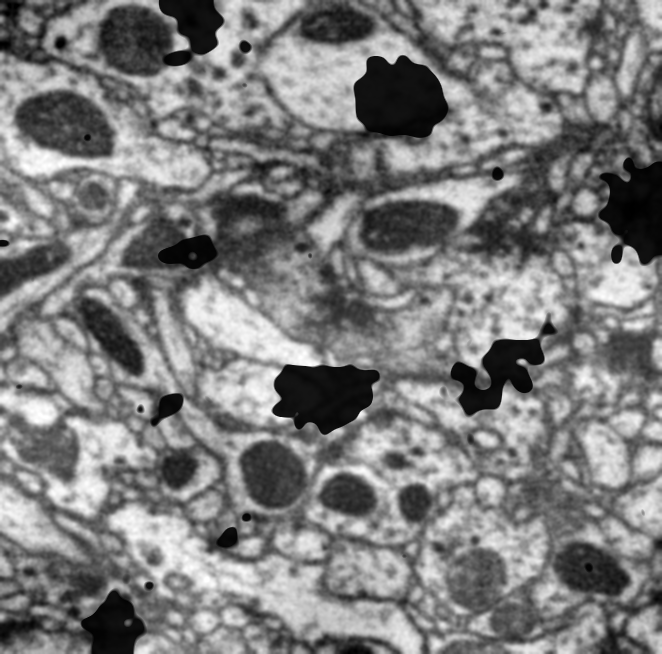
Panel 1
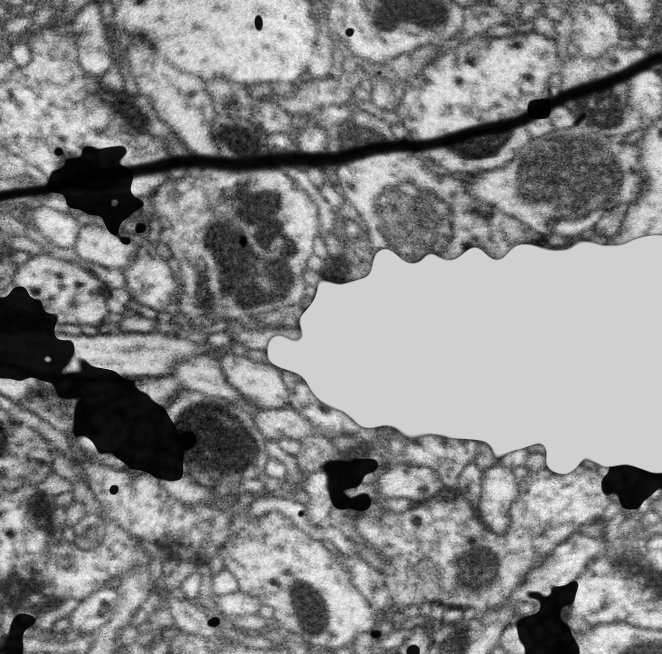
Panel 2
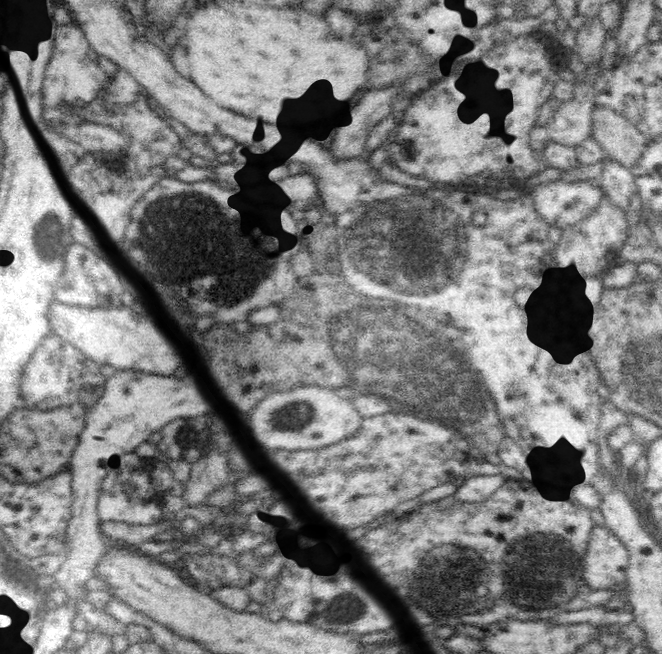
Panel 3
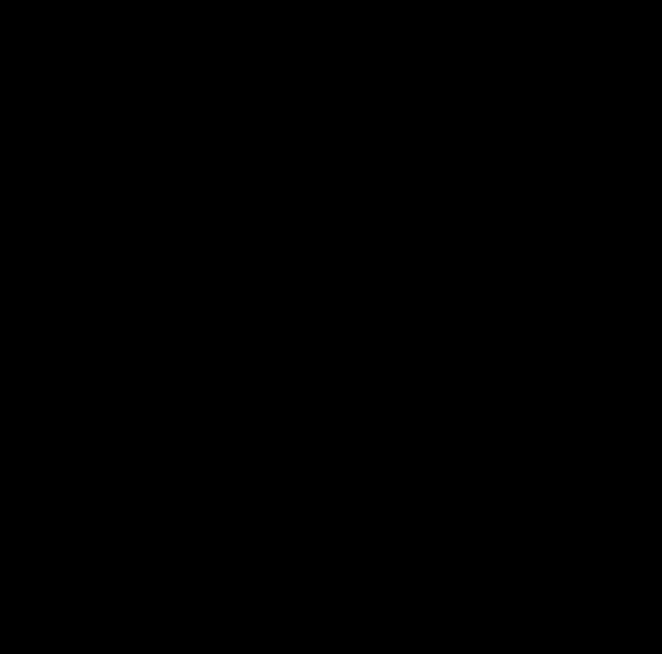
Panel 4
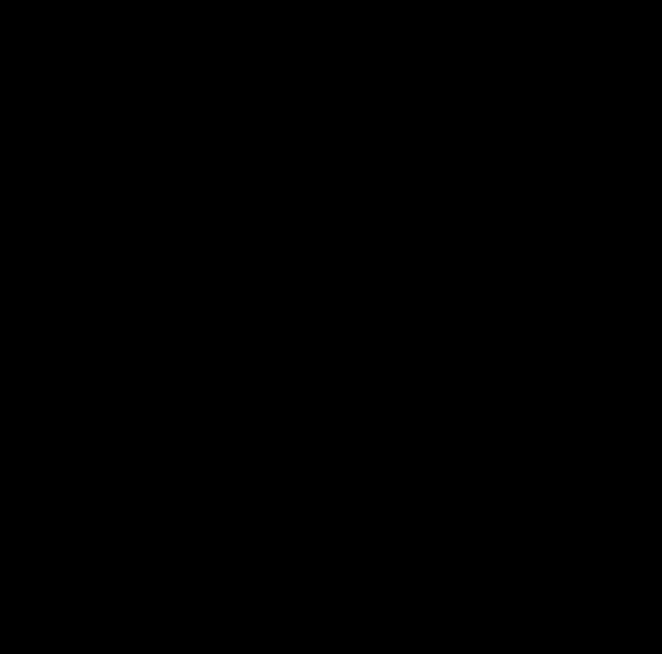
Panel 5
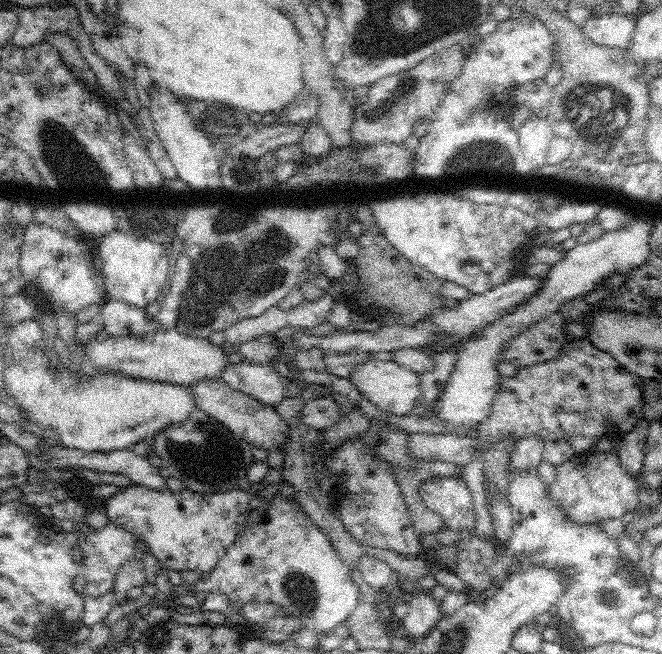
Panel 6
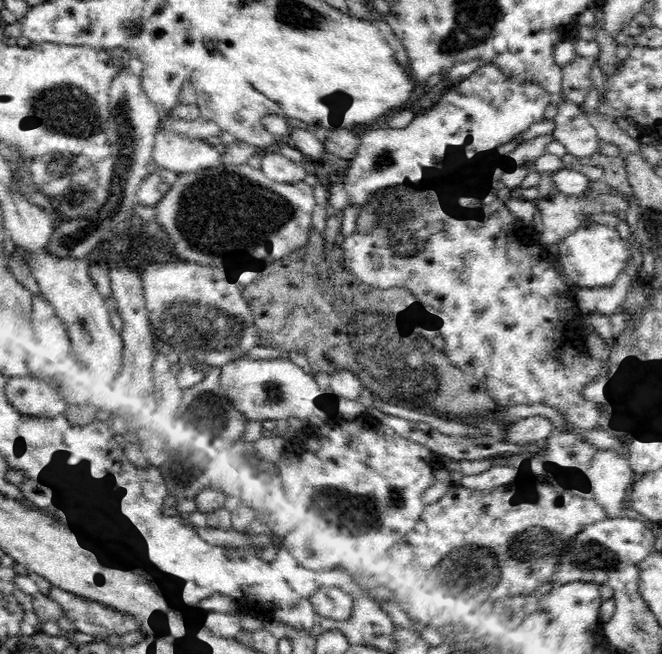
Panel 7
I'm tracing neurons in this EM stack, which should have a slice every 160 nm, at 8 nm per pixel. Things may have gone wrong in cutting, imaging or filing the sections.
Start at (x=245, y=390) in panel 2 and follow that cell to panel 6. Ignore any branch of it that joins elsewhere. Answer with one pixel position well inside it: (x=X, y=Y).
(x=265, y=384)

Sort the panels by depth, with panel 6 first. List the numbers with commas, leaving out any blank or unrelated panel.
6, 2, 3, 7, 1

